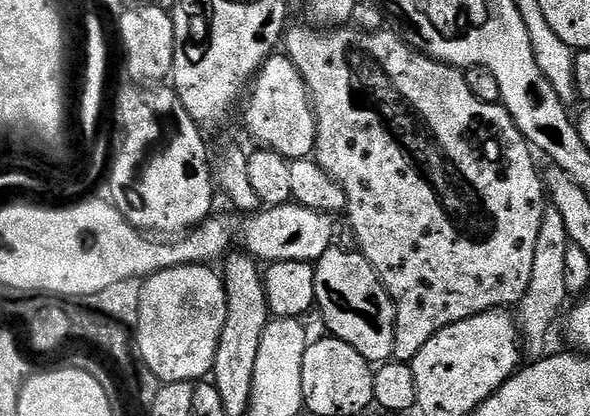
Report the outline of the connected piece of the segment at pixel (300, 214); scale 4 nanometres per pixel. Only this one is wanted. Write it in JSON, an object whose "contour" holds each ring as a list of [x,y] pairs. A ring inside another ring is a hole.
{"contour":[[[295,202],[278,207],[265,207],[256,214],[246,214],[241,220],[241,243],[246,252],[262,264],[277,262],[307,262],[316,264],[338,242],[338,220],[327,213],[307,209]]]}

